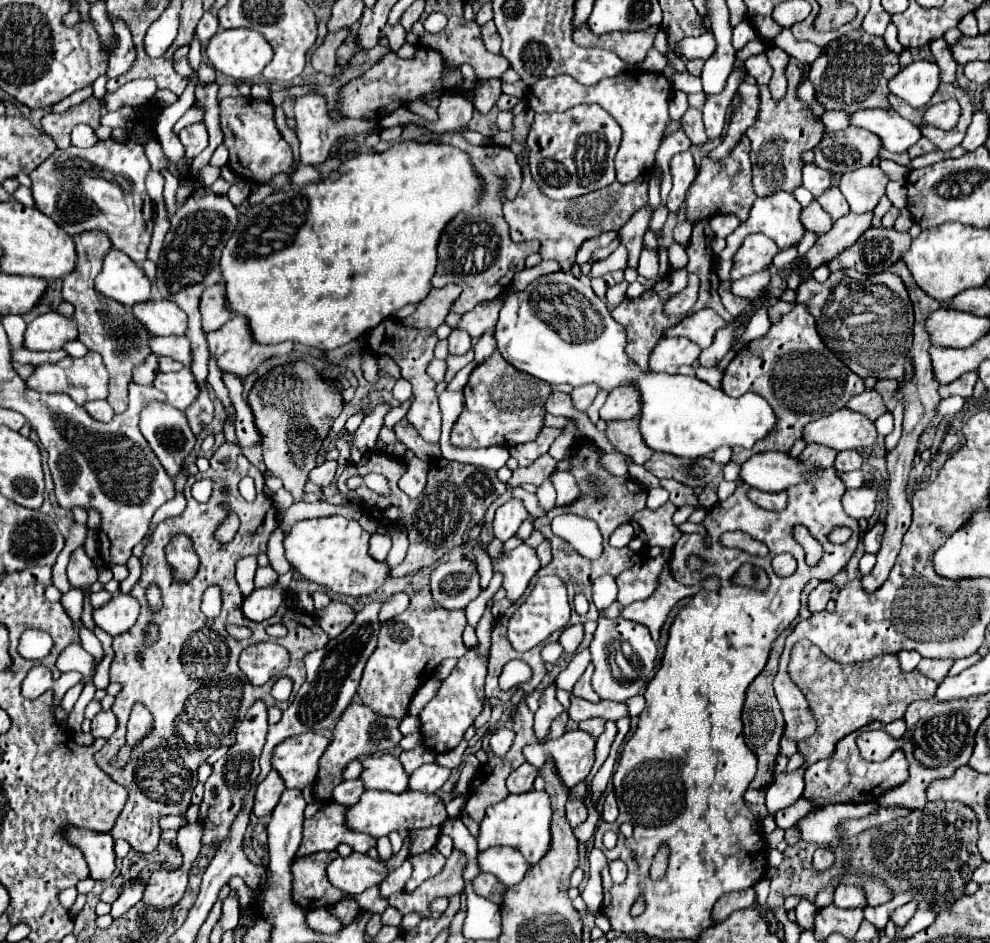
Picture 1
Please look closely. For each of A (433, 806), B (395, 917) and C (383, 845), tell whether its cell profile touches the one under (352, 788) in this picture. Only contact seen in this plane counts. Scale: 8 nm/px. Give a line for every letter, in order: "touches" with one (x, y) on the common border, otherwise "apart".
A: touches (358, 800)
B: apart
C: apart

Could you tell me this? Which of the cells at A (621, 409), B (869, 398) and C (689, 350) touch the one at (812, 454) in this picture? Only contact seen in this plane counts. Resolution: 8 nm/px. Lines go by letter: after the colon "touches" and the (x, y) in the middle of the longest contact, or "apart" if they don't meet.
A: apart
B: apart
C: apart

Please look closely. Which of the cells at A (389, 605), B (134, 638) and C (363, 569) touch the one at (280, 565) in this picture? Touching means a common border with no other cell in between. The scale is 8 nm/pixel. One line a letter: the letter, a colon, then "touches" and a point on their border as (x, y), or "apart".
A: apart
B: touches (268, 538)
C: touches (284, 553)

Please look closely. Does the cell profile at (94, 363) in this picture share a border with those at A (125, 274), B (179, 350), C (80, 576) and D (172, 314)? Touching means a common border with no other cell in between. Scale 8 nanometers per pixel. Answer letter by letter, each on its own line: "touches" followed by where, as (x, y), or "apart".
A: apart
B: apart
C: apart
D: apart

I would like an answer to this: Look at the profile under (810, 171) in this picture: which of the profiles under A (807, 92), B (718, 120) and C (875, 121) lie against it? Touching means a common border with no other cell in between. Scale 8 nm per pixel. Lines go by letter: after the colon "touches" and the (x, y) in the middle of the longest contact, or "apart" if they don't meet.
A: apart
B: apart
C: apart

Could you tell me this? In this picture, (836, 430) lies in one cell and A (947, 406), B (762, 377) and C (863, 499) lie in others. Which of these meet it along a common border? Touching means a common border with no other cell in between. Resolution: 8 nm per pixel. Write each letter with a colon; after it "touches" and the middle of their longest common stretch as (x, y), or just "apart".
A: apart
B: touches (820, 418)
C: apart

